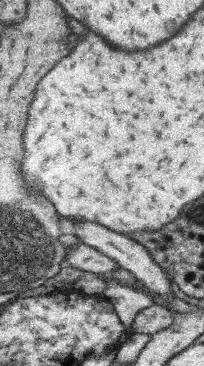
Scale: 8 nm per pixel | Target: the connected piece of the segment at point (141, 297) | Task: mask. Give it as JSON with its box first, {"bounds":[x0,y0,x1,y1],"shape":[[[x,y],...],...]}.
{"bounds":[100,281,153,335],"shape":[[[105,281],[105,288],[103,288],[100,296],[112,304],[121,325],[127,329],[127,333],[130,333],[130,335],[132,334],[130,325],[134,316],[142,308],[153,304],[151,297],[139,291],[139,289],[132,289],[132,287],[120,285],[115,281]]]}

